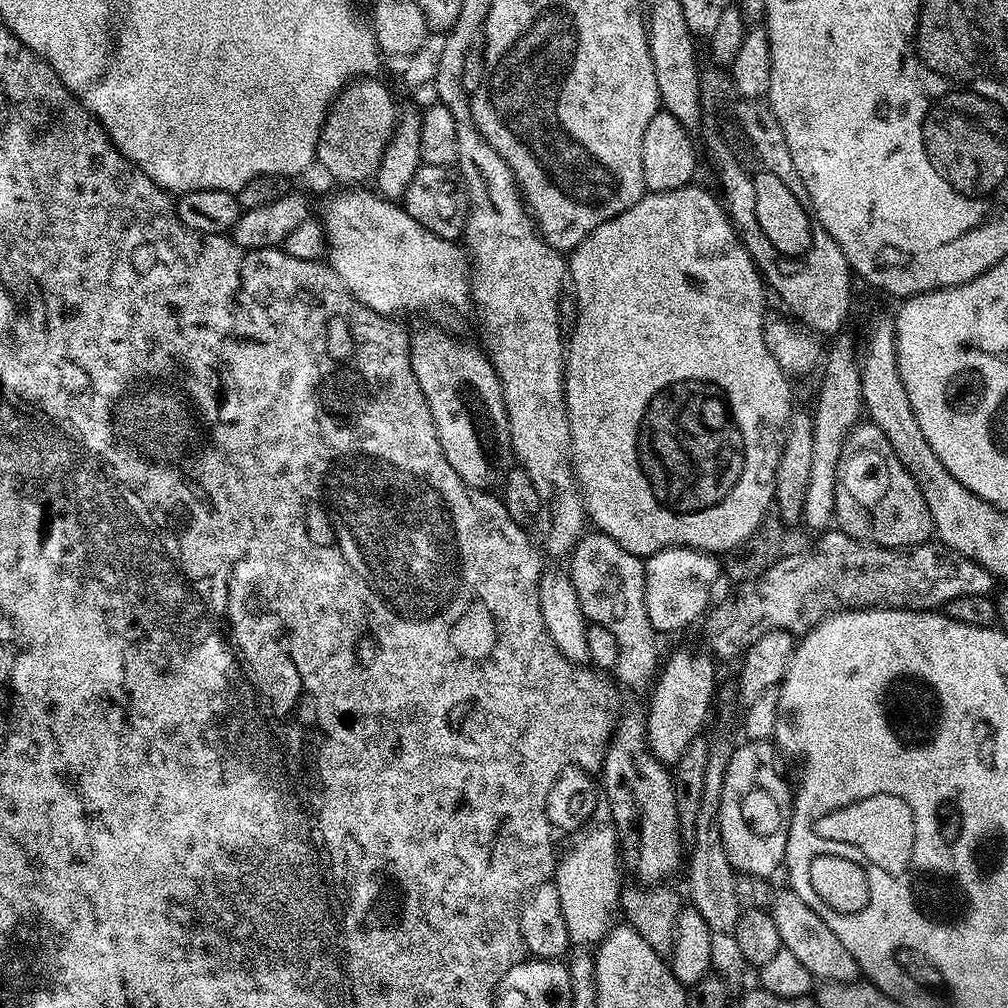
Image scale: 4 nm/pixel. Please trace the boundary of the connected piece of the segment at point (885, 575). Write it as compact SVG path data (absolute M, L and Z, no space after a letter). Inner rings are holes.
M828 530L821 536L824 537L817 542L813 552L781 556L778 562L774 562L774 566L770 566L770 570L766 570L766 574L739 585L735 589L736 593L725 604L720 604L717 608L715 605L707 613L707 647L717 657L739 657L768 632L807 634L836 612L846 612L854 608L907 608L909 612L940 610L954 598L987 596L993 591L994 577L990 570L939 542L919 544L913 548L887 548L855 540L839 530Z

